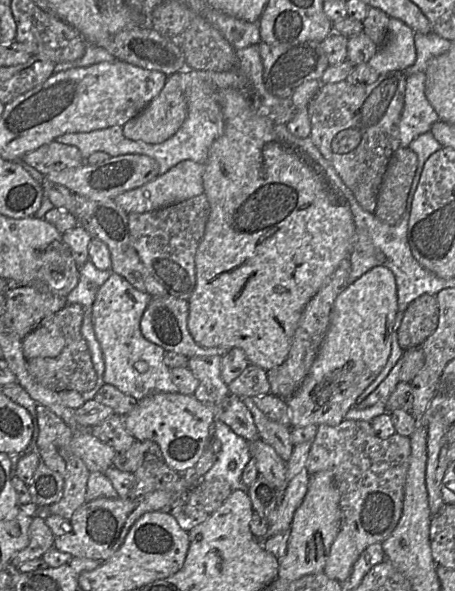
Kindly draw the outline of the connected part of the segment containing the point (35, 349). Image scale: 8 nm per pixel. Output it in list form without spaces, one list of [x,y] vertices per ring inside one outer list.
[[[38,327],[22,340],[23,355],[32,358],[57,357],[65,346],[65,337],[58,327]]]

